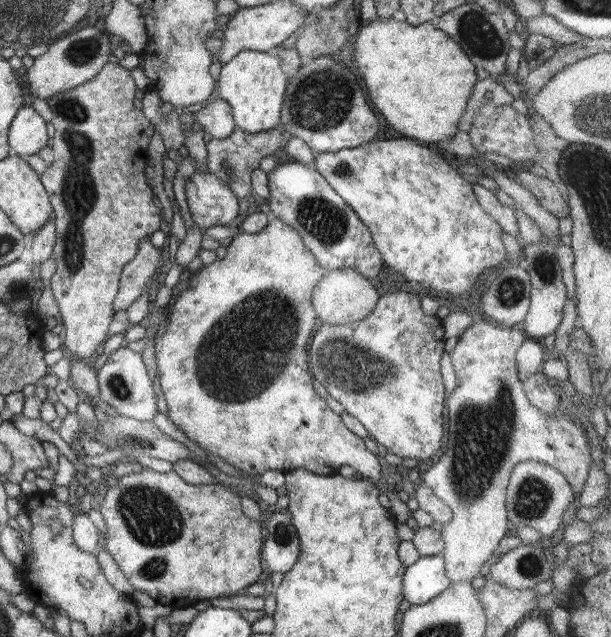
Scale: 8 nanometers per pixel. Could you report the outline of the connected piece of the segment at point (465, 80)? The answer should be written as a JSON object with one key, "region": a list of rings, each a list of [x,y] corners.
{"region":[[[392,18],[373,19],[372,23],[358,29],[354,40],[353,65],[367,85],[367,97],[373,107],[385,117],[385,121],[395,131],[399,131],[401,137],[443,144],[453,138],[455,123],[467,107],[467,100],[477,81],[473,63],[457,43],[429,22],[411,26],[403,21],[393,21]]]}

